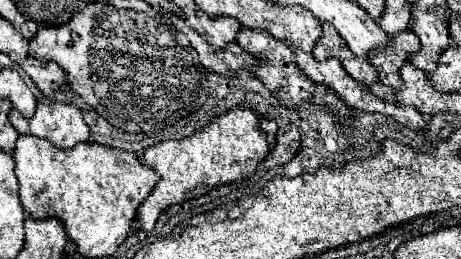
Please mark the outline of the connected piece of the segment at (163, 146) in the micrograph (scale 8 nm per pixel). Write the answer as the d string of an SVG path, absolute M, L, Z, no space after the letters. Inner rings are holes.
M238 105L222 117L214 119L206 129L190 135L182 141L164 141L148 147L142 153L142 163L160 175L152 199L148 197L138 207L138 223L142 231L152 231L160 213L174 205L196 197L204 197L208 191L250 179L256 165L268 155L268 141L260 129L260 117L248 105ZM194 143L194 147L192 147Z

